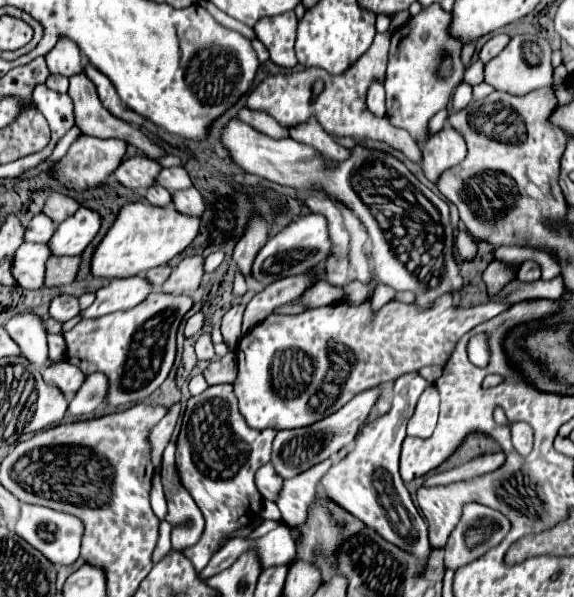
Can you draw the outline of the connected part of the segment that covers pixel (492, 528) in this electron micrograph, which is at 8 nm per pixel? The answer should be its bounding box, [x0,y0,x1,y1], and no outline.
[444,503,510,571]

